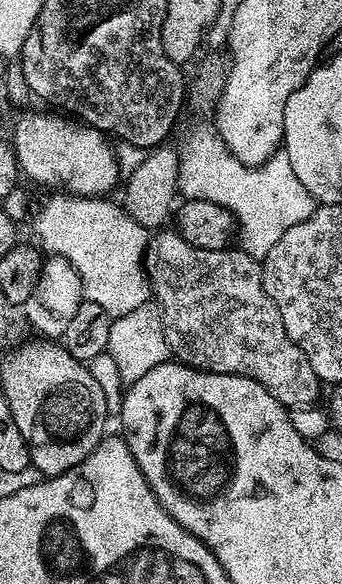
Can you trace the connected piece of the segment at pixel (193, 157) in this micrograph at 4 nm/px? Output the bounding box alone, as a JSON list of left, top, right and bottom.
[179,129,317,259]

